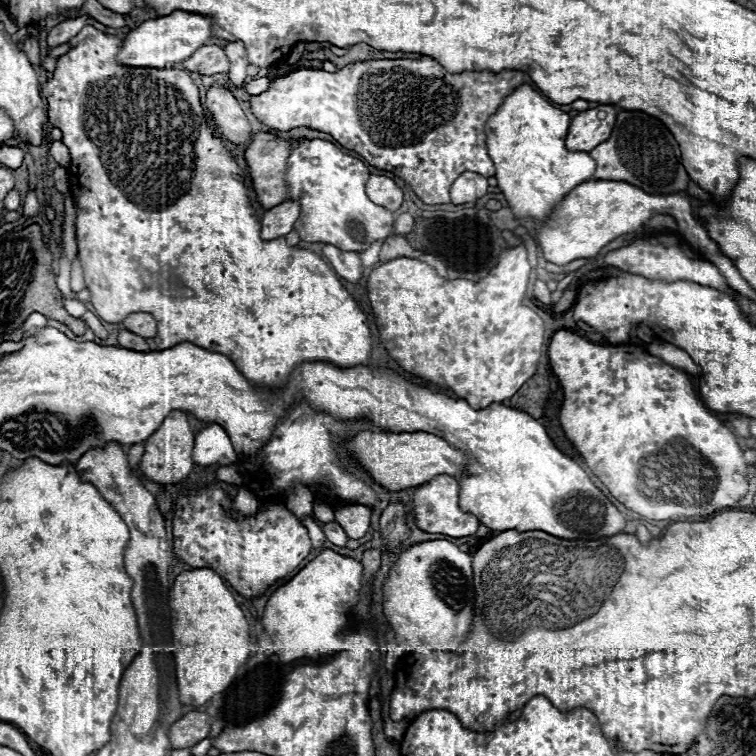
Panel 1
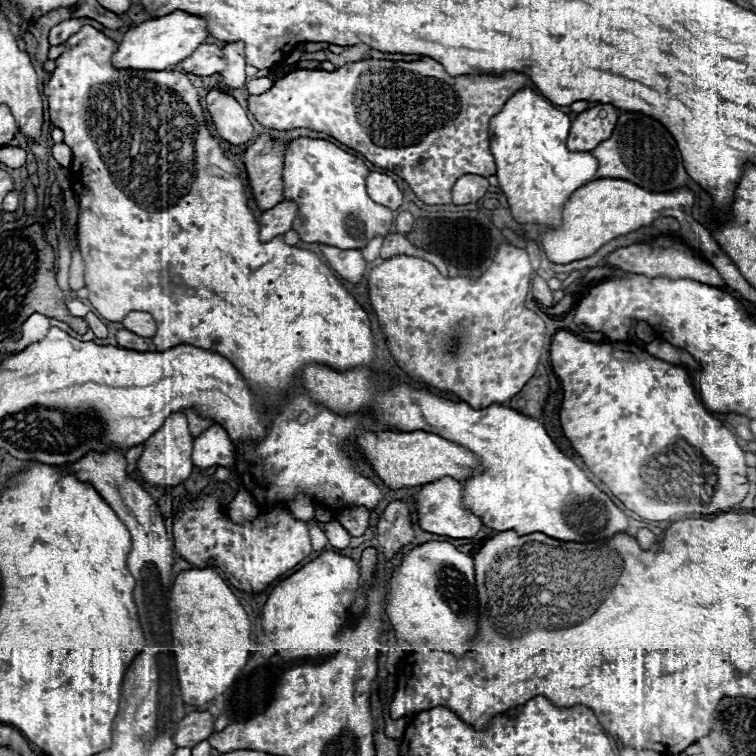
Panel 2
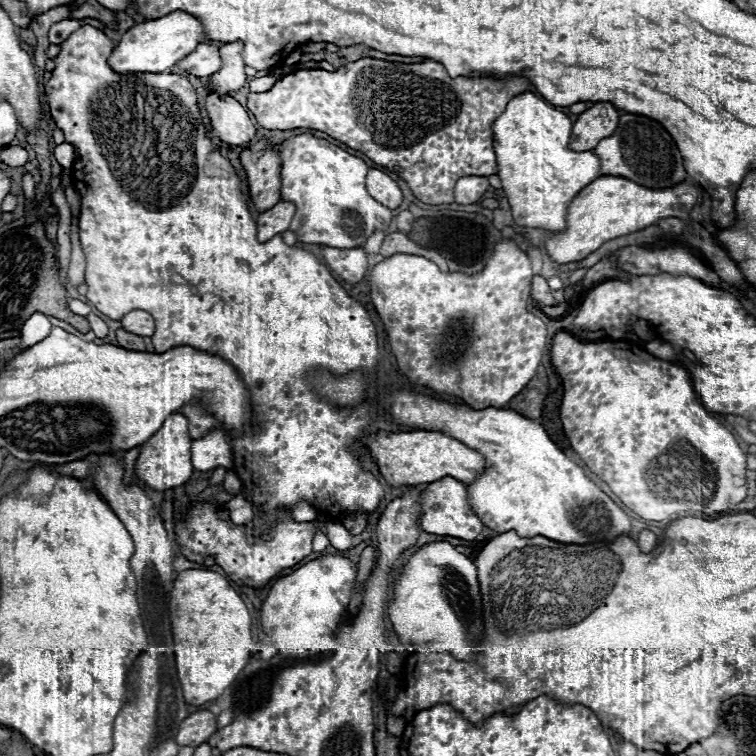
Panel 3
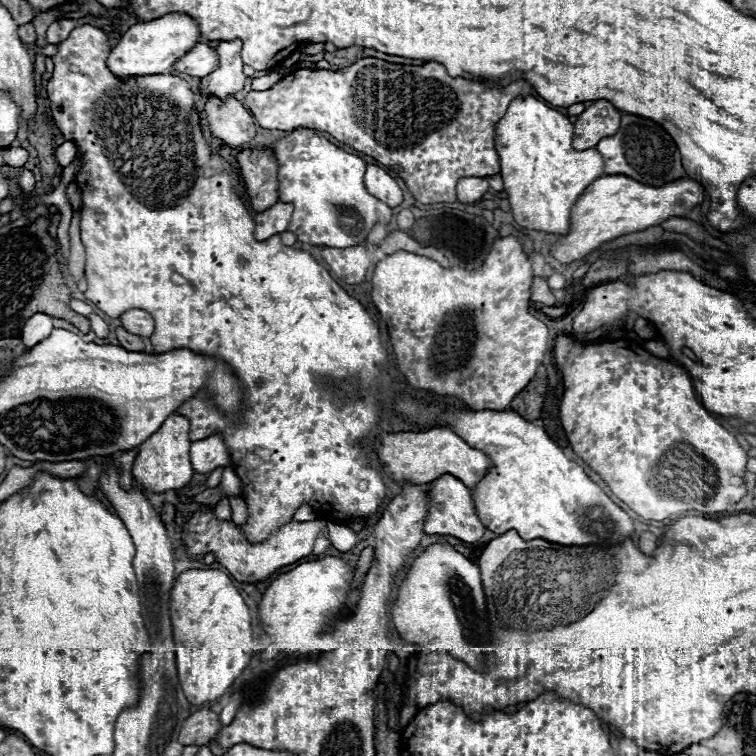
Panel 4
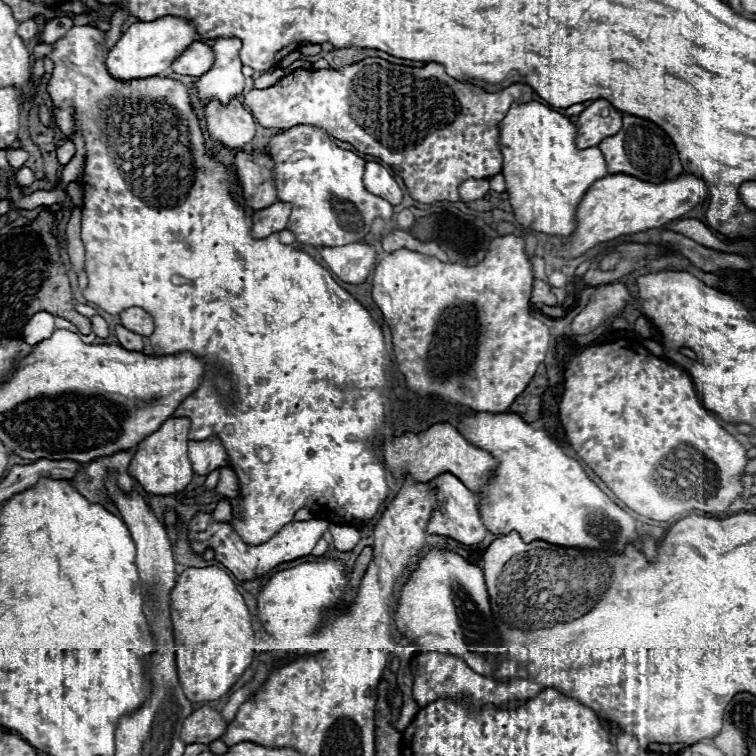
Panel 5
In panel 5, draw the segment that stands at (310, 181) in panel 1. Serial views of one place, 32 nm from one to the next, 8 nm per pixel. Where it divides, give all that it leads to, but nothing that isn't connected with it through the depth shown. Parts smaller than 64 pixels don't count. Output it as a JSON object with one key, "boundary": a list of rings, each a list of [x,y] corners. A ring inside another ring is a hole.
{"boundary":[[[294,126],[272,136],[264,148],[276,162],[278,200],[292,204],[288,230],[296,240],[310,246],[346,246],[366,240],[376,218],[390,220],[394,208],[370,194],[364,184],[364,160],[338,148],[330,136],[314,126]]]}

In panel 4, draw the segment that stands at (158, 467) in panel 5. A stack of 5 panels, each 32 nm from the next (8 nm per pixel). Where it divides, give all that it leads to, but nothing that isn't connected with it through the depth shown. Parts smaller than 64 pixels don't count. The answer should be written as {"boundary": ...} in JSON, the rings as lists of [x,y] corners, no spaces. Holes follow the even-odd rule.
{"boundary":[[[172,414],[166,418],[166,422],[160,426],[158,432],[154,432],[146,442],[138,446],[138,456],[132,466],[134,478],[152,492],[168,492],[178,490],[186,486],[192,478],[192,464],[190,464],[190,438],[188,438],[188,418]]]}

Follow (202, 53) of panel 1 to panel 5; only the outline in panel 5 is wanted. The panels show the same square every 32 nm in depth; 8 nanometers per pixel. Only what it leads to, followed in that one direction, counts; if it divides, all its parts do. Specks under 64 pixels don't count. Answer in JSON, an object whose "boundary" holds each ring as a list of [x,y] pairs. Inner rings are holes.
{"boundary":[[[194,42],[176,62],[172,62],[172,70],[178,74],[188,74],[188,76],[202,76],[214,66],[214,50],[208,44]]]}

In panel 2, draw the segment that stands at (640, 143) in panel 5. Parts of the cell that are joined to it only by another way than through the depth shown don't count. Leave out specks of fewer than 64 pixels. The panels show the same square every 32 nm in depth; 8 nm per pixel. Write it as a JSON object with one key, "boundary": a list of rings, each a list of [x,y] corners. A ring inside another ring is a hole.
{"boundary":[[[622,112],[612,136],[600,142],[592,150],[592,156],[598,160],[596,178],[628,180],[648,192],[672,192],[688,184],[688,174],[682,166],[680,150],[674,138],[672,138],[672,154],[670,154],[670,132],[658,120],[642,112]]]}

